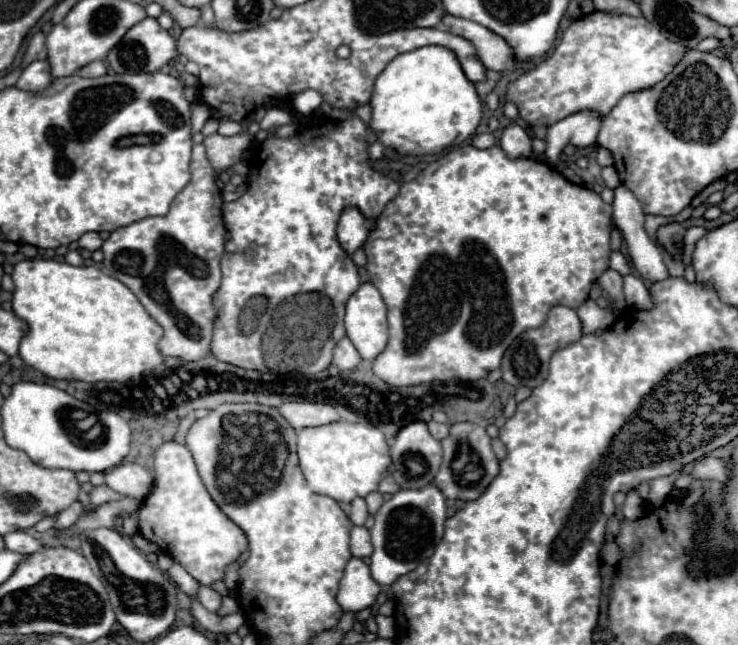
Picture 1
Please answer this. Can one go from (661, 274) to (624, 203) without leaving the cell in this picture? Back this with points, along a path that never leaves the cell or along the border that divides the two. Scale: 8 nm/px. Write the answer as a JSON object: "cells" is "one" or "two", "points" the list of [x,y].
{"cells":"one","points":[[631,239]]}

